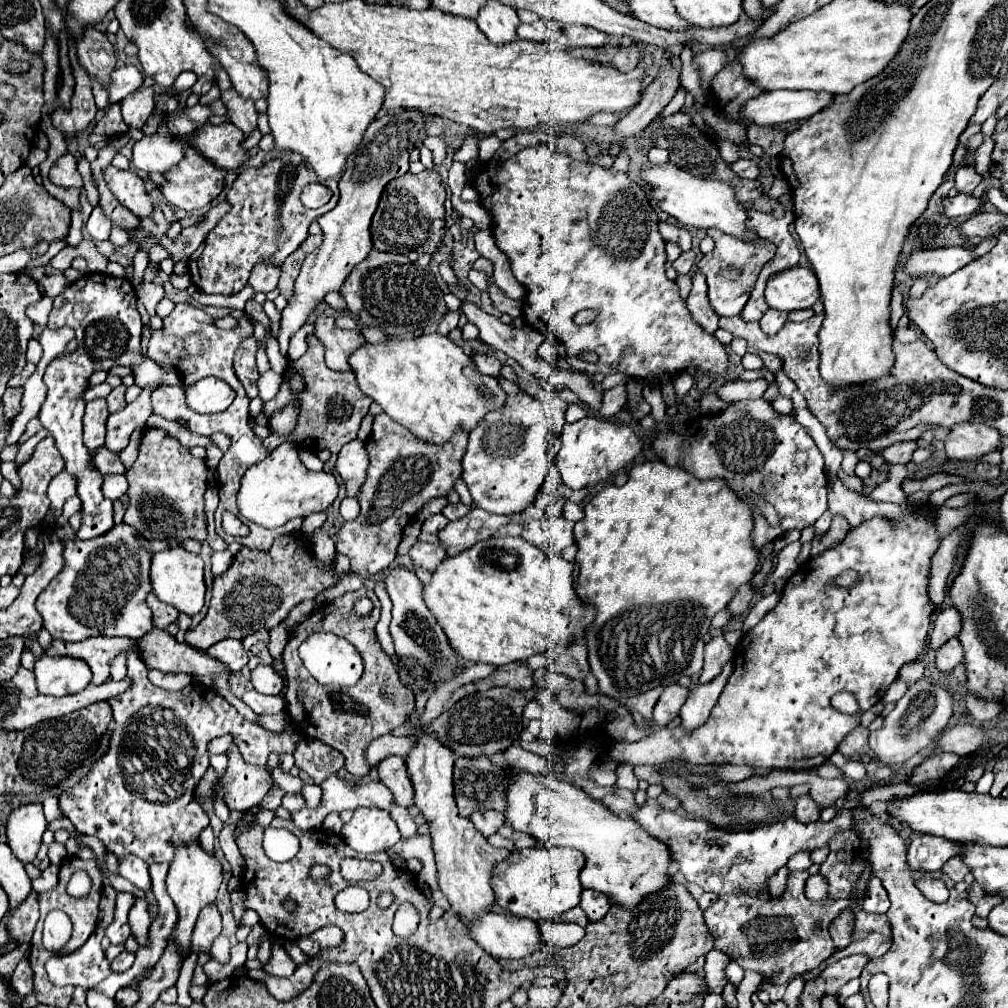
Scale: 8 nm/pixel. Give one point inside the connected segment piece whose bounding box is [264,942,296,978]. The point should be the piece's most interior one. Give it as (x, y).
(280, 964)

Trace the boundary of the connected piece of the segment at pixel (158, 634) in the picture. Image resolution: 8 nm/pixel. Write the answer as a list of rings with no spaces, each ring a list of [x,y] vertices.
[[[152,628],[144,638],[138,640],[138,648],[142,650],[142,660],[148,668],[156,668],[162,672],[186,672],[214,678],[218,674],[226,674],[228,678],[232,672],[220,664],[220,660],[212,660],[206,652],[192,648],[186,642],[178,642],[172,634]]]

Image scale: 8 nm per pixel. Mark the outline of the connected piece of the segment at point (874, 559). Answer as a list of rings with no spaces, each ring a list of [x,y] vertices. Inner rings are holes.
[[[910,516],[910,518],[904,518],[902,522],[898,522],[896,530],[884,518],[872,518],[872,520],[864,522],[864,524],[860,524],[860,528],[848,532],[848,536],[840,544],[836,544],[836,546],[826,550],[820,556],[814,556],[806,564],[802,564],[798,568],[798,572],[786,582],[786,588],[782,592],[780,604],[772,612],[768,612],[750,632],[746,632],[742,636],[742,640],[738,642],[738,646],[734,650],[734,660],[732,660],[734,662],[734,672],[728,678],[728,684],[724,686],[716,706],[712,708],[710,718],[700,728],[696,728],[692,732],[684,732],[682,728],[672,728],[672,730],[658,728],[648,738],[644,738],[640,742],[634,742],[634,744],[616,742],[616,744],[612,744],[610,750],[608,750],[608,756],[612,760],[616,760],[616,762],[652,764],[652,766],[666,764],[670,758],[676,758],[676,760],[682,760],[686,764],[748,764],[748,766],[766,768],[766,770],[774,770],[774,768],[778,768],[778,770],[810,770],[810,768],[818,768],[820,764],[824,764],[836,752],[842,738],[860,724],[862,712],[866,712],[870,706],[874,706],[884,696],[888,686],[898,676],[898,670],[904,664],[918,660],[924,654],[924,650],[928,648],[928,628],[930,628],[930,614],[932,614],[934,606],[928,600],[926,588],[928,588],[928,574],[930,574],[930,558],[938,550],[938,544],[940,542],[938,542],[938,536],[934,532],[934,520]],[[844,570],[856,570],[858,576],[860,576],[860,582],[856,586],[852,586],[852,588],[836,586],[834,578]],[[844,690],[852,692],[856,696],[856,700],[858,700],[858,706],[860,706],[860,710],[856,714],[852,714],[852,716],[842,714],[842,712],[838,712],[836,708],[830,706],[830,698],[834,694],[838,694],[838,692],[844,692]]]

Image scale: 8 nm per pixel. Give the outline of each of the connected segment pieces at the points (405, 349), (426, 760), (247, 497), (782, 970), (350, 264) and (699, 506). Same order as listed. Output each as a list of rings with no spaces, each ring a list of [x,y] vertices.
[[[440,334],[418,336],[412,340],[390,340],[388,344],[366,344],[358,348],[348,362],[352,364],[358,384],[366,396],[378,402],[392,420],[404,424],[404,428],[408,428],[416,438],[438,446],[444,446],[454,432],[472,432],[472,428],[476,428],[490,410],[504,408],[508,400],[508,394],[494,376],[482,374],[458,344]]]
[[[426,726],[414,728],[408,736],[416,738],[416,744],[406,756],[406,768],[414,786],[414,804],[420,808],[424,818],[432,822],[430,838],[438,866],[440,890],[448,898],[454,914],[464,920],[480,920],[480,916],[484,916],[484,912],[490,912],[496,904],[496,894],[490,886],[492,870],[496,864],[510,856],[510,850],[494,848],[488,844],[488,840],[474,828],[472,820],[458,814],[452,786],[452,766],[456,758],[454,752],[450,748],[444,748],[444,744],[436,740],[434,732],[426,732]]]
[[[284,442],[274,452],[270,452],[266,460],[246,470],[236,500],[238,510],[244,518],[264,528],[278,528],[296,516],[306,518],[314,512],[326,510],[336,500],[336,496],[338,482],[334,480],[334,476],[328,472],[308,470],[296,452],[296,444]]]
[[[808,870],[790,872],[780,896],[772,896],[770,892],[762,892],[760,896],[748,896],[748,892],[720,896],[704,910],[706,926],[714,936],[714,948],[728,952],[744,970],[772,978],[774,984],[788,984],[794,976],[818,968],[834,952],[828,924],[850,906],[850,900],[808,900],[804,896],[808,876]]]
[[[406,108],[400,110],[400,114],[388,114],[384,118],[378,118],[366,130],[358,150],[348,158],[348,168],[340,180],[338,204],[334,210],[318,218],[320,228],[324,232],[324,240],[318,250],[314,250],[304,258],[300,274],[294,282],[294,294],[286,304],[286,308],[282,310],[280,332],[278,332],[278,344],[282,356],[288,356],[292,334],[296,334],[308,322],[314,310],[322,304],[324,296],[340,290],[344,280],[350,276],[352,268],[360,264],[364,258],[368,258],[368,252],[372,250],[370,224],[378,208],[380,194],[392,178],[398,178],[408,172],[406,170],[408,154],[414,148],[414,144],[420,140],[420,134],[426,130],[428,120],[430,116],[424,116],[420,110],[414,108]]]
[[[652,460],[652,462],[640,462],[636,464],[630,474],[628,482],[624,486],[604,486],[586,506],[584,506],[584,518],[576,522],[574,526],[574,538],[578,544],[578,554],[576,560],[580,564],[580,574],[576,582],[576,592],[582,598],[582,602],[590,602],[596,606],[596,618],[590,626],[590,632],[586,632],[586,646],[588,646],[588,662],[590,670],[598,680],[598,694],[616,698],[616,700],[626,700],[632,696],[640,696],[656,686],[670,686],[676,684],[678,678],[682,676],[694,676],[702,670],[702,660],[704,660],[704,636],[708,634],[712,618],[728,606],[728,602],[734,598],[736,590],[744,584],[750,584],[750,580],[756,574],[758,566],[758,550],[752,544],[752,508],[736,496],[724,484],[720,478],[710,478],[710,480],[698,480],[690,472],[682,468],[670,468],[662,460]]]

